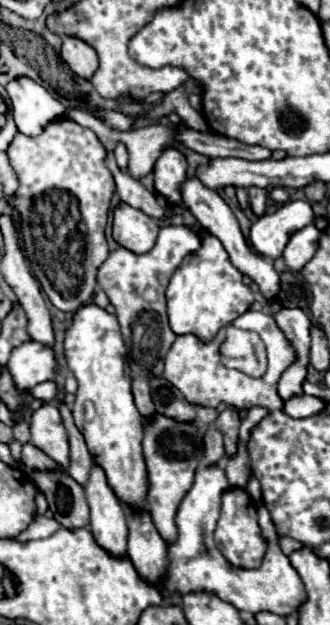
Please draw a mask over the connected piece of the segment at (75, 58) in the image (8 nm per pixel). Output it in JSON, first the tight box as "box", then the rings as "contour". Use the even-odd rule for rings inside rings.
{"box":[61,37,99,79],"contour":[[[63,37],[61,59],[71,67],[73,73],[85,79],[91,79],[91,73],[95,73],[99,67],[97,51],[79,37]]]}

